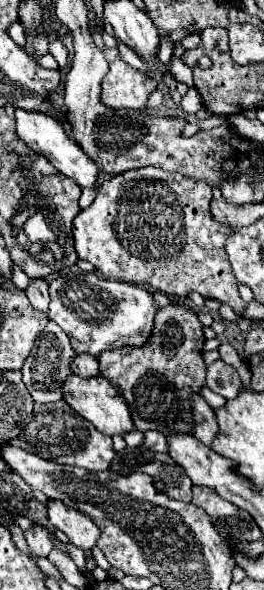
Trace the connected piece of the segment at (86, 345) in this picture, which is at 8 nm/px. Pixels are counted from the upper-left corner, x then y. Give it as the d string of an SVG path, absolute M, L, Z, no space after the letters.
M79 273L79 277L67 277L67 279L59 277L51 281L49 293L51 293L49 319L53 319L71 337L71 345L77 355L87 353L87 355L99 357L103 351L111 351L111 349L141 347L149 341L153 333L153 319L155 319L159 305L155 303L153 293L139 285L105 279L105 277L99 277L97 273Z

